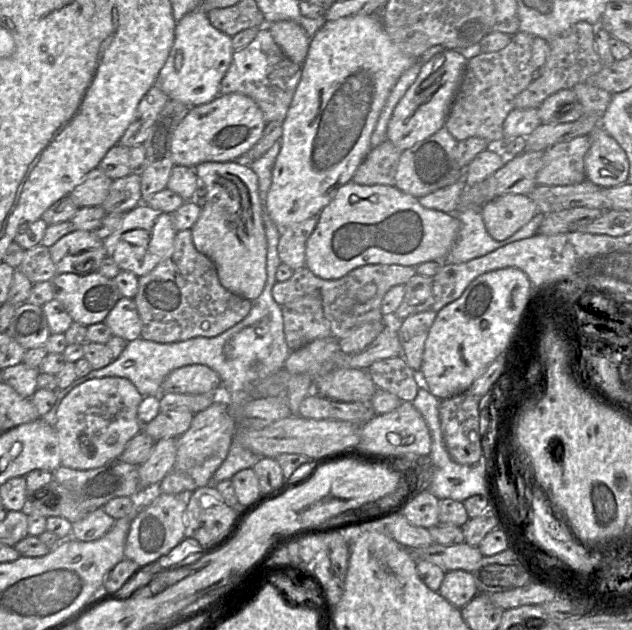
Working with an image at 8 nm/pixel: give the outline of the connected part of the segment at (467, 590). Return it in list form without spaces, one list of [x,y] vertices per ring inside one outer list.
[[[452,570],[445,572],[437,592],[455,607],[462,608],[478,594],[478,589],[471,572]]]

